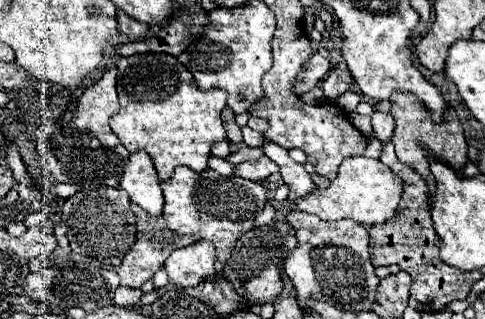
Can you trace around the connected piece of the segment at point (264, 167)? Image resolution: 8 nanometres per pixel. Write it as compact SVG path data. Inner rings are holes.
M262 157L258 161L236 165L236 175L242 177L242 179L252 179L252 181L262 181L276 171L278 171L276 163L270 157Z

